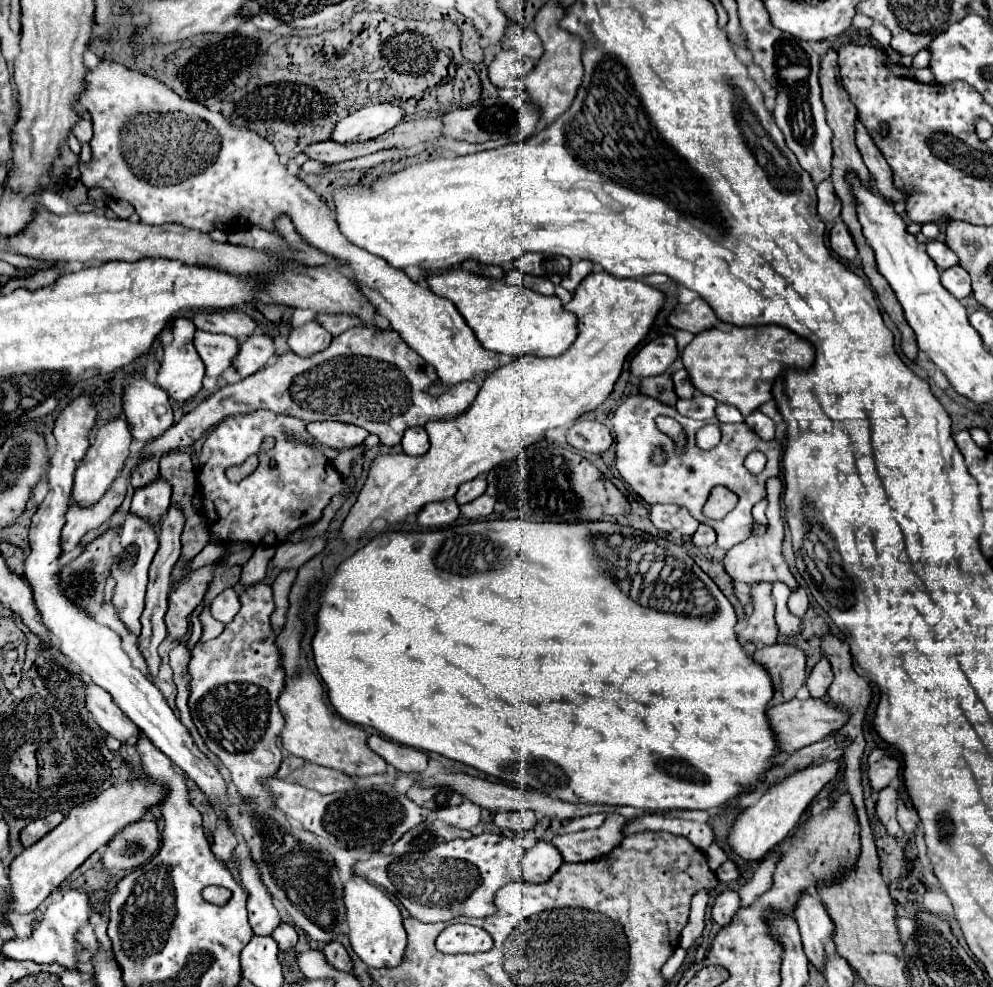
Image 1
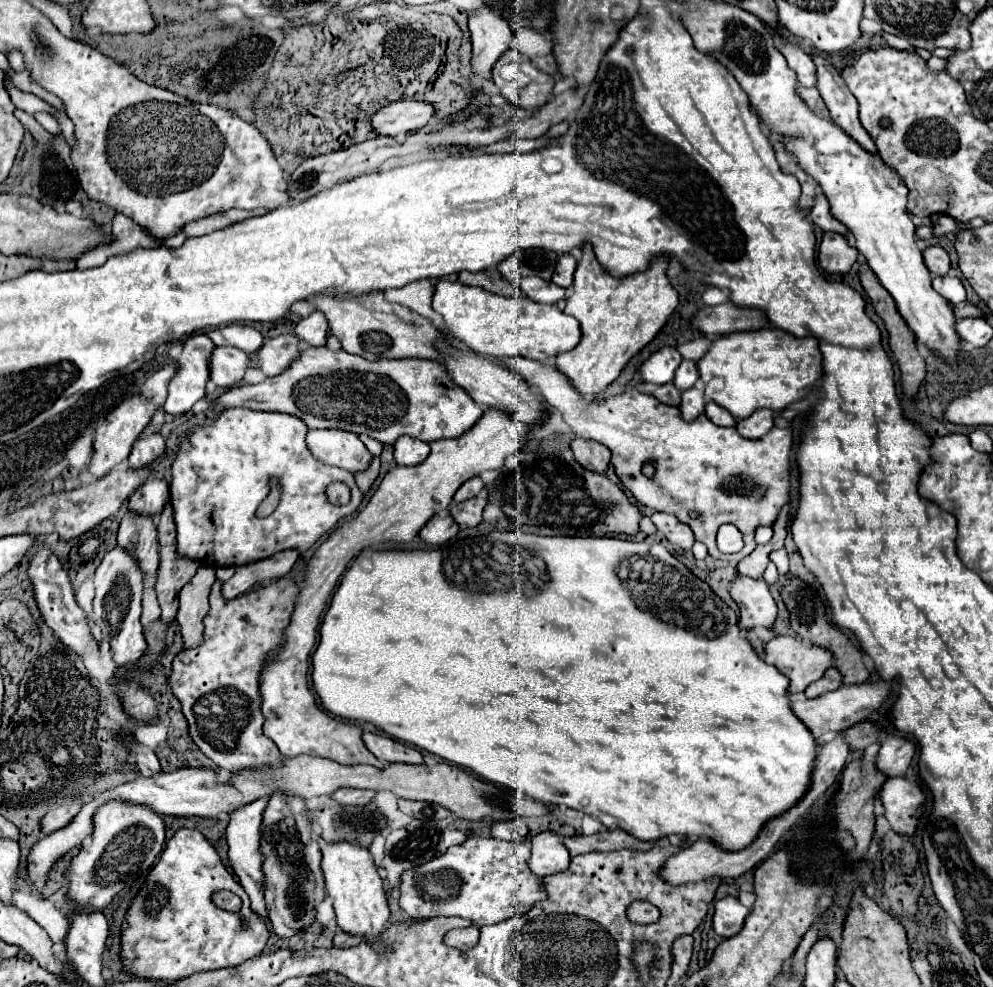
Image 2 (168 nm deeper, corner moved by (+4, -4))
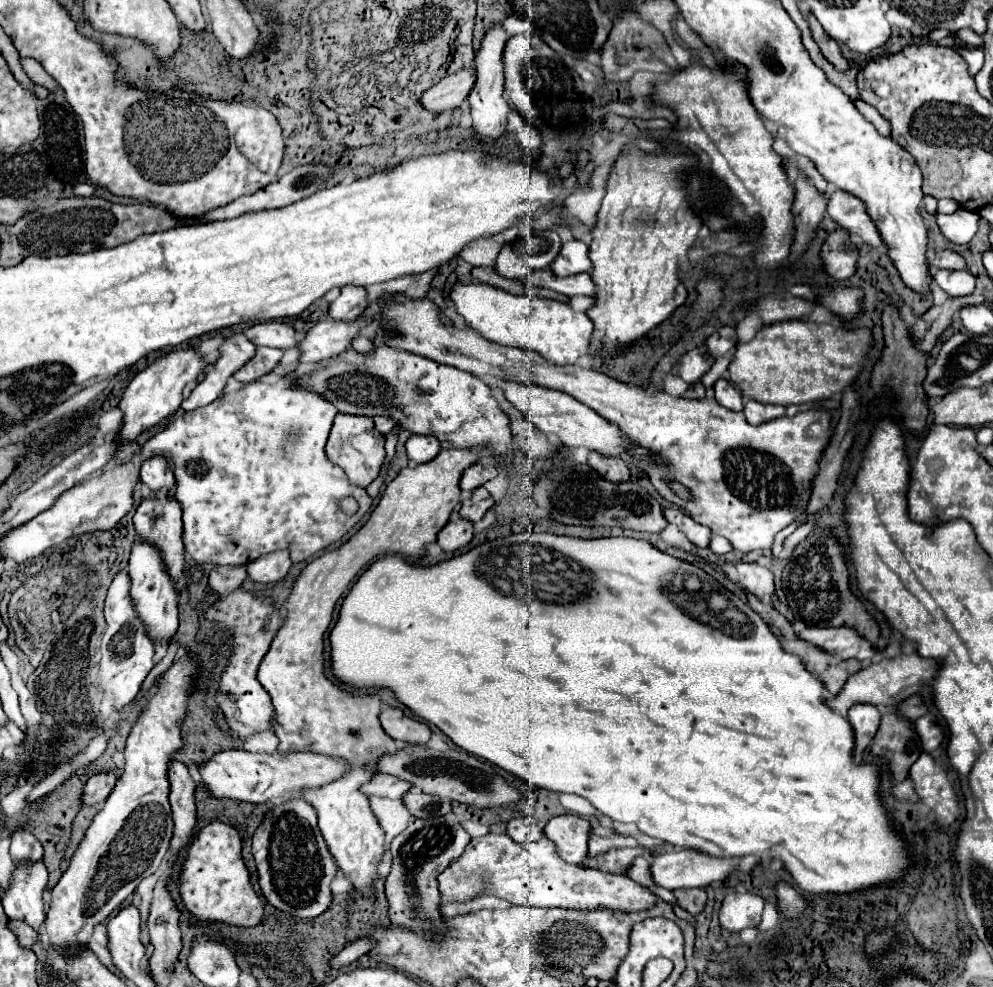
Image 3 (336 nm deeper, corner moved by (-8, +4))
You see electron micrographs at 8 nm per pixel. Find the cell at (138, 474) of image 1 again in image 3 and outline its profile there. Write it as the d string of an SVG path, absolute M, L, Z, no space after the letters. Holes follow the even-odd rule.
M166 498L164 504L156 504L152 510L146 510L146 500L138 506L136 514L134 514L134 526L136 526L136 534L144 540L150 540L152 544L156 544L164 556L166 562L166 570L170 572L170 576L174 580L178 580L182 576L184 570L184 544L182 544L182 508L180 502L176 498Z

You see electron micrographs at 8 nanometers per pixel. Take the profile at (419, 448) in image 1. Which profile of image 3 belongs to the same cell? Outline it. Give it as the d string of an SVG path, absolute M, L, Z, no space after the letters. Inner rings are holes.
M412 434L406 442L406 452L414 464L424 464L430 462L440 452L440 442L434 436Z

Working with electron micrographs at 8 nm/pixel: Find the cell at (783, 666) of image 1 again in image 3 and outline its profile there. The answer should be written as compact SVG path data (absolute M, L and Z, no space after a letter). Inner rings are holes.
M806 628L798 634L798 638L816 644L832 656L840 656L842 660L856 658L860 662L870 662L878 656L870 642L864 640L854 628Z

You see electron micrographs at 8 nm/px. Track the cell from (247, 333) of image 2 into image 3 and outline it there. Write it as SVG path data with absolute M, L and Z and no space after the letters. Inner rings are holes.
M284 322L254 324L244 330L244 336L248 336L248 340L252 340L252 344L256 346L270 346L270 348L280 348L280 350L286 350L298 344L294 338L294 328Z

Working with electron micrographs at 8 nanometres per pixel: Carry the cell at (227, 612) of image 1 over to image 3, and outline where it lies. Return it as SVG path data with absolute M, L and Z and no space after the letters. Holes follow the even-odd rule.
M286 550L270 552L268 556L260 556L248 564L248 576L254 582L278 582L282 580L292 566L290 554Z

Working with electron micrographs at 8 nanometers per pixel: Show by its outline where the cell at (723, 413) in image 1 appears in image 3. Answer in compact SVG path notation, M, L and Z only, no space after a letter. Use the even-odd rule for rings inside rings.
M720 378L716 384L714 384L714 396L716 400L728 408L728 410L736 410L740 412L742 406L744 406L744 400L742 400L742 394L724 378Z

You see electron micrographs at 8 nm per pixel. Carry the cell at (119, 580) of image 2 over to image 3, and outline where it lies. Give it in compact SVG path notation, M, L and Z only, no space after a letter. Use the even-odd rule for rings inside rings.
M126 570L118 572L106 592L104 600L104 616L106 616L106 634L100 646L102 660L100 660L100 688L112 692L114 706L122 708L130 704L136 694L140 692L140 686L148 672L154 668L154 644L148 640L148 634L144 632L144 624L140 624L140 618L136 616L132 598L130 598L130 576Z

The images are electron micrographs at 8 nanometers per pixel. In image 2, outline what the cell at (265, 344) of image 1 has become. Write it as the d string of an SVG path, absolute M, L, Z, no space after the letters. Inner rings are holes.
M284 334L272 338L258 352L258 368L268 376L284 372L300 356L300 338L294 334Z

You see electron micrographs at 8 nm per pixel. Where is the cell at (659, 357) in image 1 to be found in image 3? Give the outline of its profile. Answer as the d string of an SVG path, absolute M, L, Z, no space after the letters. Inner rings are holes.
M700 346L700 348L694 348L686 354L680 356L678 360L678 376L688 382L688 384L694 384L700 380L700 376L714 364L714 360L706 354L706 348Z

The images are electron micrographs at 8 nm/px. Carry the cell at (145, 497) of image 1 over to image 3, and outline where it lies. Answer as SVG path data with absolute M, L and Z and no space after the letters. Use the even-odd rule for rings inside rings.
M136 538L134 546L130 550L128 572L132 578L132 592L130 594L132 594L132 600L136 604L136 612L146 626L148 636L152 640L158 640L158 638L170 640L170 636L174 636L174 632L178 628L178 608L176 608L178 590L176 590L172 576L164 568L164 558L160 556L160 548L156 548L148 540Z

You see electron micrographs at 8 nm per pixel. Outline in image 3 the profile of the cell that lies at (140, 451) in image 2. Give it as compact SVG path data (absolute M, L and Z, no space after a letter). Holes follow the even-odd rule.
M152 456L152 458L144 460L144 466L140 468L140 480L152 492L156 492L160 488L170 490L174 486L174 474L168 466L168 460L164 460L164 456Z

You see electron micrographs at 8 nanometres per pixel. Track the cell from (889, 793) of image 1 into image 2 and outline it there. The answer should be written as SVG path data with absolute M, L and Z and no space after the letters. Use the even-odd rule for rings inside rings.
M892 776L884 782L880 800L886 808L886 818L894 832L912 836L924 814L926 794L922 786L906 776Z

